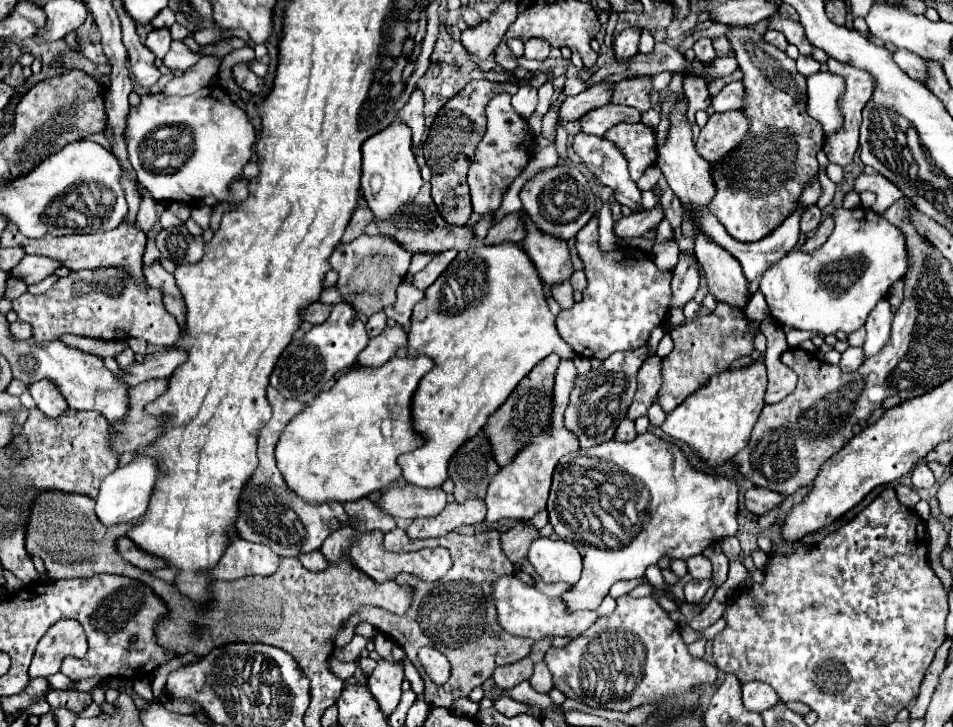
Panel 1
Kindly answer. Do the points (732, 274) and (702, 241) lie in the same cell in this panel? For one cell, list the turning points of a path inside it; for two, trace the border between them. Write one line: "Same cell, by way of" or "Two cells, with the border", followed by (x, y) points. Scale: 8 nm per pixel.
Same cell, by way of (713, 258)

